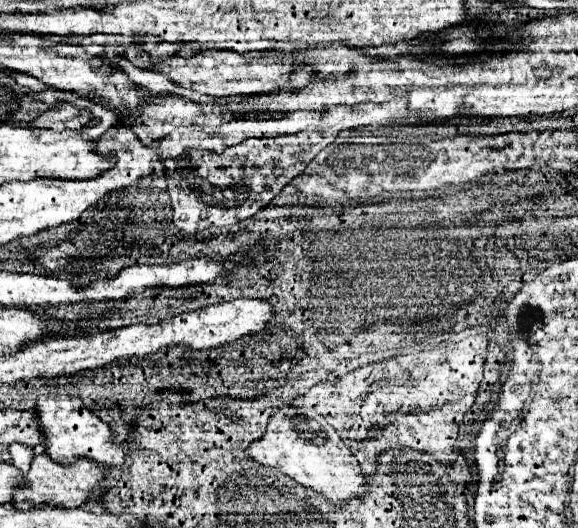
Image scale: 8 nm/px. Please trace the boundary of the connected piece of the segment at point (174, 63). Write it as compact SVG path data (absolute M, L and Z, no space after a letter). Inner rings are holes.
M128 46L122 54L129 59L131 65L147 71L157 71L163 73L169 81L175 85L181 85L185 89L209 95L209 97L227 97L227 95L257 95L257 93L277 93L283 89L305 89L309 81L313 81L315 71L307 65L301 63L299 69L293 69L295 57L293 55L279 55L279 57L257 57L257 59L247 59L241 57L239 53L223 51L223 53L197 53L191 59L183 57L167 57L159 63L151 63L149 55L136 46Z

